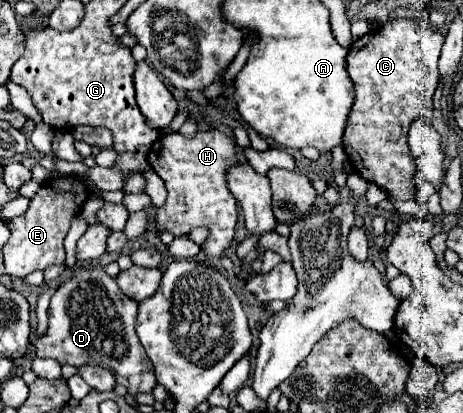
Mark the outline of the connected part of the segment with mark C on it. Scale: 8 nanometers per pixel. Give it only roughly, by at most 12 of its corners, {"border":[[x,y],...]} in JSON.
{"border":[[392,18],[346,56],[344,150],[412,200],[414,120],[432,118],[446,32]]}

